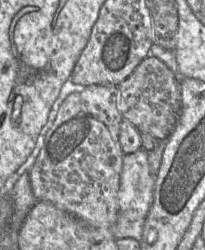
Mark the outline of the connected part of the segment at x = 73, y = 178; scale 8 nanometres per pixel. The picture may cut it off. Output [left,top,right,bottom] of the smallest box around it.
[28,85,123,232]

